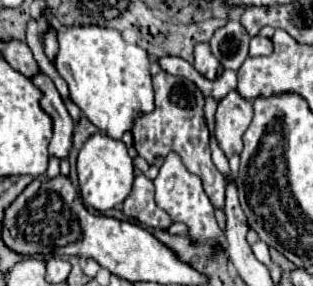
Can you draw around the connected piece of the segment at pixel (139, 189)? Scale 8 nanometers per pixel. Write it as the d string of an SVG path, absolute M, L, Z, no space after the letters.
M143 173L135 177L133 191L123 203L123 213L127 217L137 219L139 223L145 223L147 227L159 227L169 229L173 225L171 217L155 205L153 199L153 181L147 179Z

